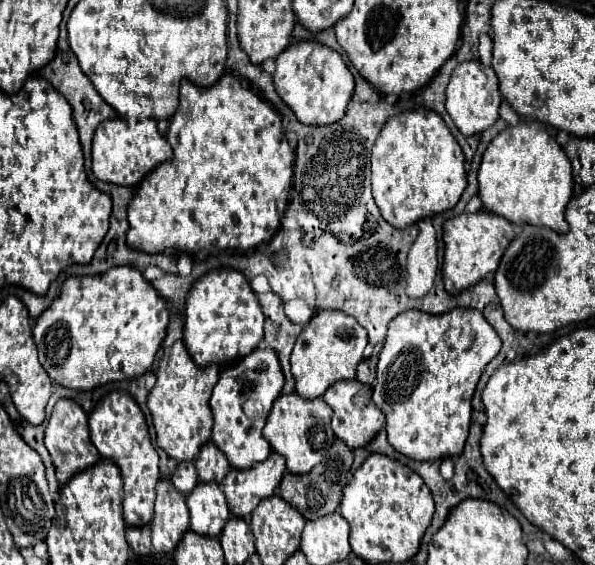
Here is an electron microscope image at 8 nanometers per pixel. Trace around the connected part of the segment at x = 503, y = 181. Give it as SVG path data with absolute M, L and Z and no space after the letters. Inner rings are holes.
M521 119L517 125L509 125L483 153L479 167L479 197L483 207L515 225L545 225L557 233L567 233L565 205L571 191L571 163L549 129L539 121Z

